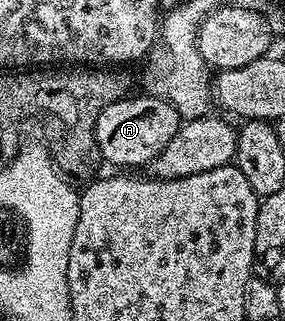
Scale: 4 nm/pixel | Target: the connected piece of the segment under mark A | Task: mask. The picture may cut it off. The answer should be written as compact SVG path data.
M129 94L123 100L114 102L98 114L96 123L96 145L101 161L105 165L117 164L120 170L142 169L152 163L162 150L166 149L181 126L180 111L160 96Z

